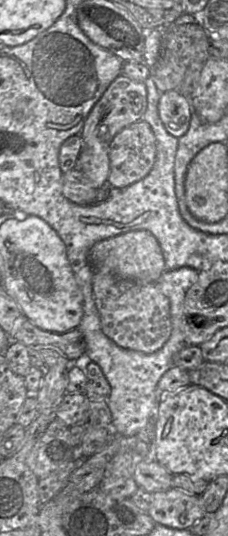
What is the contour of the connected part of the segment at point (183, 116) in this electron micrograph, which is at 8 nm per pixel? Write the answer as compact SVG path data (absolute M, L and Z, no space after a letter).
M176 90L166 91L160 96L158 112L169 134L179 138L187 132L192 117L189 98Z

